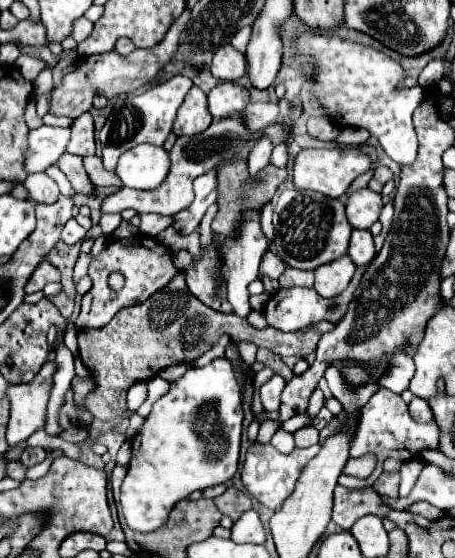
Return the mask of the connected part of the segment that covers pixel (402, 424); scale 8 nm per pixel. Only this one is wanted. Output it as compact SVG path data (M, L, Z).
M381 387L363 407L363 411L359 413L359 425L351 443L351 457L361 457L365 453L375 453L377 455L377 467L375 471L367 477L367 479L355 479L349 475L341 475L339 477L339 485L347 487L347 489L363 489L363 487L371 487L377 477L381 475L381 465L387 457L395 457L397 461L409 461L413 457L419 457L425 449L439 449L439 425L435 423L435 419L431 419L431 423L415 423L415 419L411 419L407 403L401 399L401 395Z

